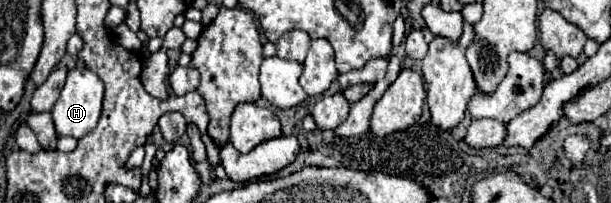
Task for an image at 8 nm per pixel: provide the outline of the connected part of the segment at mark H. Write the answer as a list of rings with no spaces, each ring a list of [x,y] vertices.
[[[82,68],[70,70],[66,84],[60,92],[60,98],[56,100],[56,104],[52,108],[52,120],[56,124],[58,136],[82,138],[84,134],[88,134],[98,124],[98,118],[102,112],[102,100],[104,100],[104,84],[96,74],[92,74],[86,68],[84,70]]]

